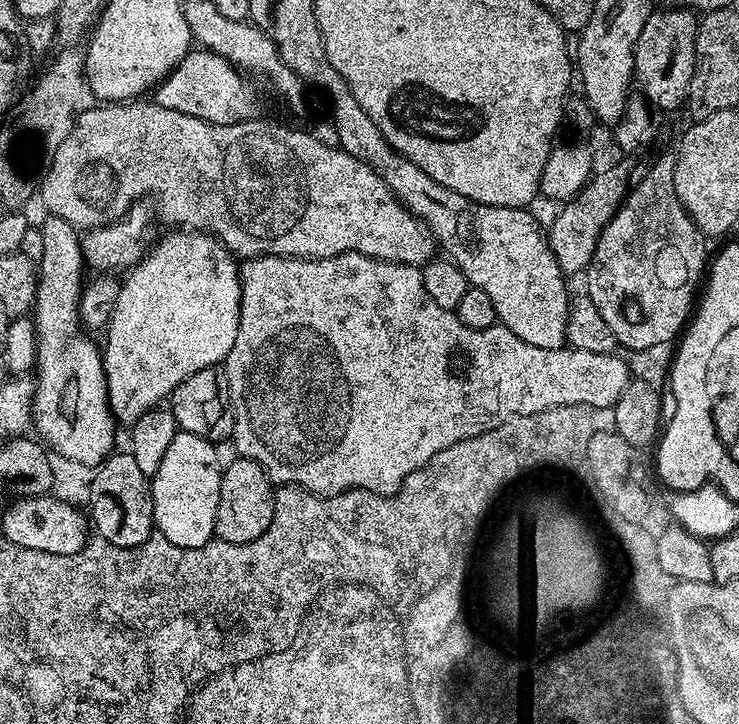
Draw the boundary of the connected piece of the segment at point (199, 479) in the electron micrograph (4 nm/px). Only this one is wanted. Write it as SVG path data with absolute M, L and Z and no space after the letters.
M177 431L174 442L166 450L162 458L162 466L158 466L158 474L150 478L152 485L152 523L155 531L164 536L174 546L197 548L213 539L216 531L216 511L220 497L220 473L222 460L216 457L217 445L210 440L203 440L198 434Z

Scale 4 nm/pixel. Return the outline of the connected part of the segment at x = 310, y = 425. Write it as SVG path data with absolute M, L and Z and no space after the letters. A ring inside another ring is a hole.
M343 252L337 256L330 258L322 258L321 260L297 260L295 256L254 256L245 259L239 265L240 270L240 325L238 326L238 338L234 338L234 346L230 346L230 354L222 362L222 371L226 382L228 383L228 393L232 399L232 409L234 410L234 430L231 439L236 440L236 448L241 457L246 460L258 462L264 468L264 473L268 475L269 480L276 486L299 486L312 492L315 496L339 496L345 490L361 488L364 492L373 492L379 496L393 496L402 485L404 479L410 473L417 472L419 468L424 467L430 462L430 458L434 458L436 452L446 450L450 446L454 446L458 442L462 442L471 436L481 436L482 433L488 432L491 428L497 428L502 423L502 418L511 418L513 416L529 416L535 412L545 412L547 408L561 408L562 406L570 406L571 404L581 404L582 406L590 406L591 408L607 408L611 409L615 405L616 400L622 394L622 390L626 390L626 386L630 382L628 376L628 364L622 357L616 356L612 352L591 352L590 350L578 350L571 346L562 348L543 348L542 346L530 346L530 342L522 342L522 338L518 338L518 334L514 334L509 328L505 328L503 324L497 322L491 328L467 328L460 319L457 318L455 311L450 308L443 308L434 302L434 298L430 298L430 294L426 294L426 286L424 285L423 271L415 264L391 264L385 260L375 260L372 256L363 256L357 252Z

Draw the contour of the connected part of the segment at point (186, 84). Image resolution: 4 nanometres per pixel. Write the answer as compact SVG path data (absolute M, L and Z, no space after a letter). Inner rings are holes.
M192 50L185 56L183 62L154 89L155 103L166 106L166 110L178 110L178 114L190 114L190 118L202 118L202 122L211 124L237 124L243 120L251 120L256 112L256 88L248 80L241 69L231 64L226 58L207 50Z

